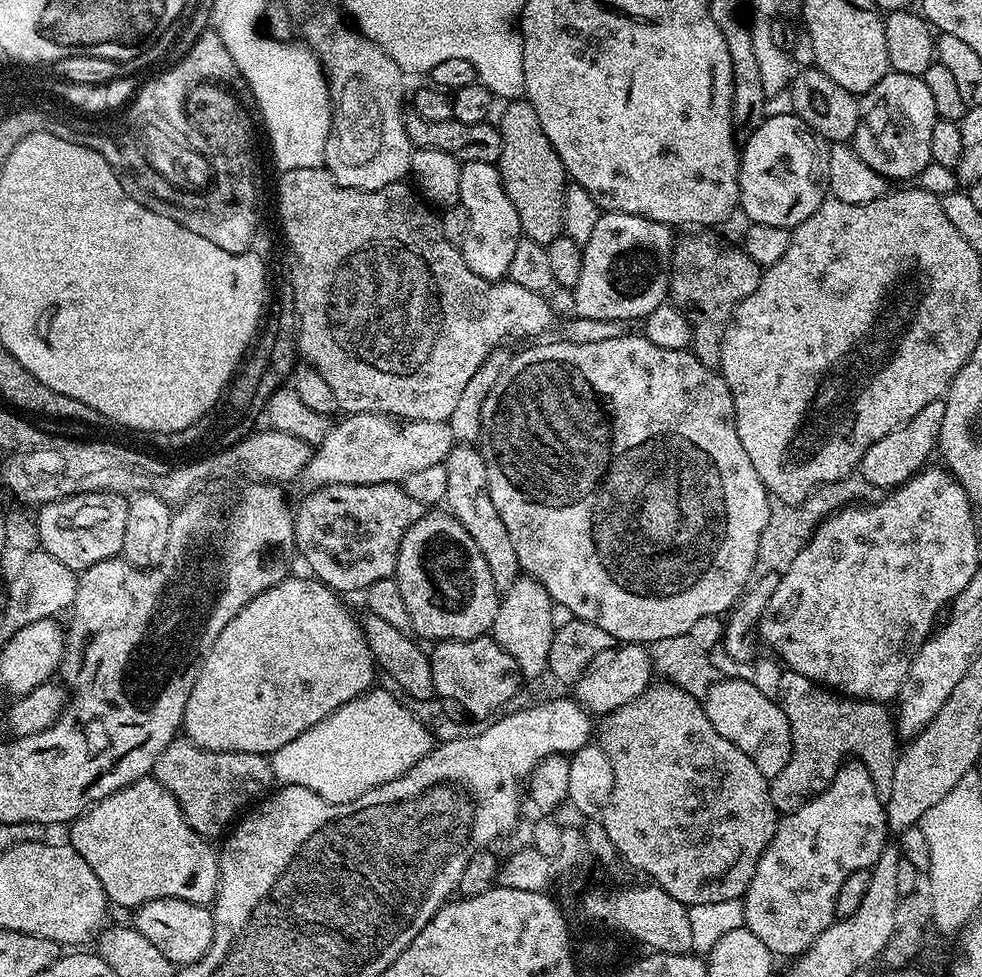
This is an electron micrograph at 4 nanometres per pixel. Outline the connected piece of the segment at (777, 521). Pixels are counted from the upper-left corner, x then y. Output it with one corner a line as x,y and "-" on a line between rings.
859,474
843,476
841,480
835,480
829,484
820,484
802,502
787,506
776,506
769,511
766,530
762,530
762,538
758,538
758,554
756,566
761,573
778,572
783,574
790,570
794,558
802,554
802,550
808,545
808,539
816,533
816,527
828,516
833,516
842,508
856,502
872,502
884,499
885,489
876,488
866,478

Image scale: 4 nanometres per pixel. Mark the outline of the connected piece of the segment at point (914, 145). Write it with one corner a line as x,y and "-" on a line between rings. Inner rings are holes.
889,70
859,102
860,121
850,145
862,161
888,182
912,182
930,168
930,134
938,117
934,97
921,77

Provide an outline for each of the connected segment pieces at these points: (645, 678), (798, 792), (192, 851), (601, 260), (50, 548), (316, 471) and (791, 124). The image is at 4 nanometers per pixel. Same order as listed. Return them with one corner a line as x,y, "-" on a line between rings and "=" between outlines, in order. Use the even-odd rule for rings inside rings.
617,643
616,647
598,654
590,666
578,678
574,686
574,699
589,714
595,714
603,718
609,712
618,710
618,706
626,706
626,702
634,702
638,694
648,689
648,685
654,680
654,663
652,653
643,644
=
787,670
782,671
778,703
790,722
792,757
786,766
782,766
782,774
770,780
772,805
777,813
790,813
809,798
827,790
837,767
849,758
866,762
881,797
888,797
894,786
898,733
893,713
889,709
887,712
883,703
845,696
=
151,775
143,776
140,780
134,781
130,786
126,786
106,798
102,798
97,804
92,805
84,815
71,821
71,828
72,837
70,837
70,843
73,850
78,854
82,854
82,858
86,858
86,866
90,866
90,870
94,870
94,874
98,874
98,882
102,882
102,890
108,895
109,901
115,907
117,904
120,908
135,910
141,908
146,902
154,902
158,898
178,898
186,902
194,902
195,904
208,906
216,899
216,885
220,882
220,861
218,859
217,849
215,847
212,849
208,845
211,843
205,837
198,835
188,825
186,818
182,814
182,810
178,806
178,802
174,798
174,794
170,794
170,790
163,788
=
604,212
598,218
590,242
582,245
582,275
578,278
570,296
576,303
575,315
586,319
623,320
625,322
643,321
660,304
670,296
670,273
672,270
672,250
674,247
673,229
662,222
642,218
634,214
621,212
=
78,492
61,500
50,501
35,513
34,519
40,539
39,547
48,552
62,565
79,574
103,560
115,560
123,553
126,516
129,501
116,492
=
374,412
349,413
342,419
329,427
301,472
306,487
399,483
415,471
443,463
456,445
454,432
444,420
400,421
=
784,114
782,117
764,117
764,121
757,126
743,141
740,152
740,202
739,207
749,217
751,223
762,226
782,226
793,229
829,195
828,179
830,178
830,158
828,157
829,145
818,135
813,128
806,126
794,114

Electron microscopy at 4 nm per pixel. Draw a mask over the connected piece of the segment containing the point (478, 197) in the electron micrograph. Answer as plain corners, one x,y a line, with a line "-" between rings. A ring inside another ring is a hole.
466,162
460,165
459,203
464,205
466,214
470,214
470,230
466,230
466,238
462,245
464,261
474,274
487,280
503,280
510,270
510,262
514,259
514,249
522,239
518,210
514,210
514,202
506,198
506,190
502,186
502,178
497,165
490,162

